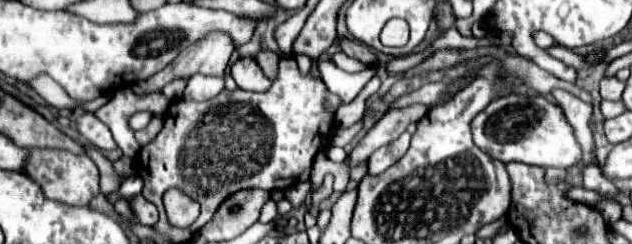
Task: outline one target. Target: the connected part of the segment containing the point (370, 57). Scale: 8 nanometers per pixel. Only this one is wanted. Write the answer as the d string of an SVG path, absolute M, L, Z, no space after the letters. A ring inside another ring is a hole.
M342 40L340 44L342 44L342 50L344 50L344 54L348 54L348 56L352 56L352 58L360 60L360 62L362 62L362 64L366 64L366 66L372 66L372 64L376 64L376 62L378 62L378 56L376 56L376 52L374 52L372 48L368 48L368 46L360 44L360 42Z

